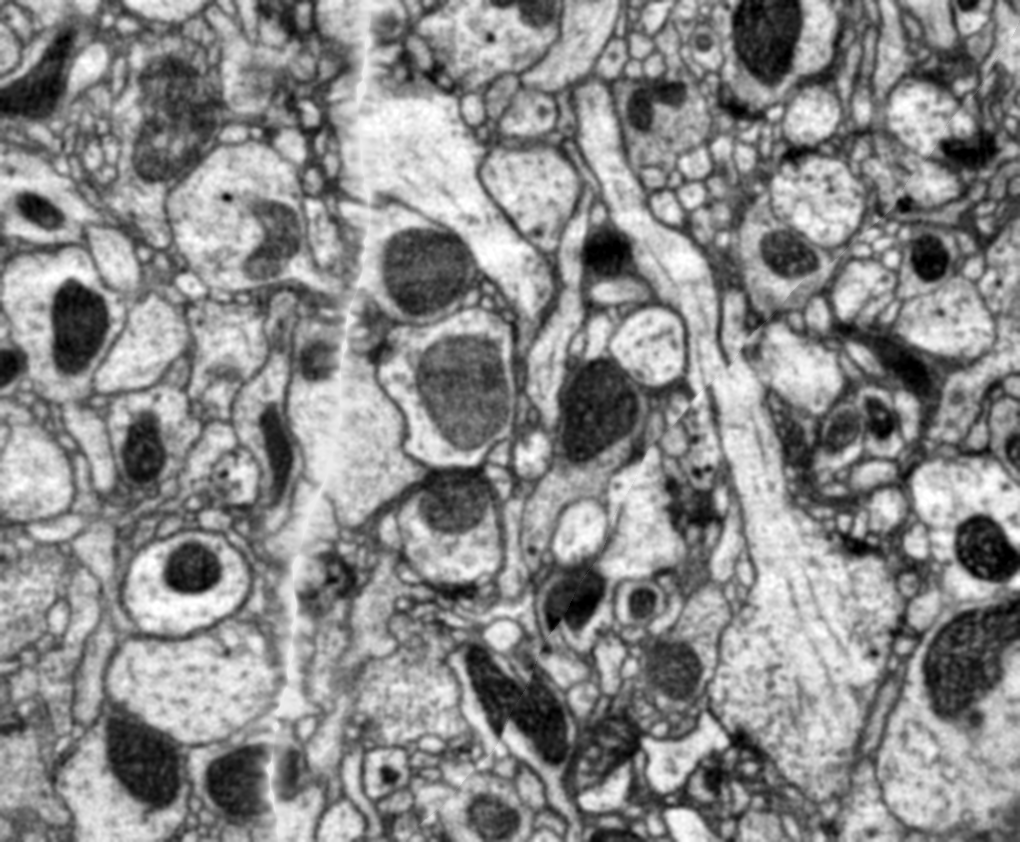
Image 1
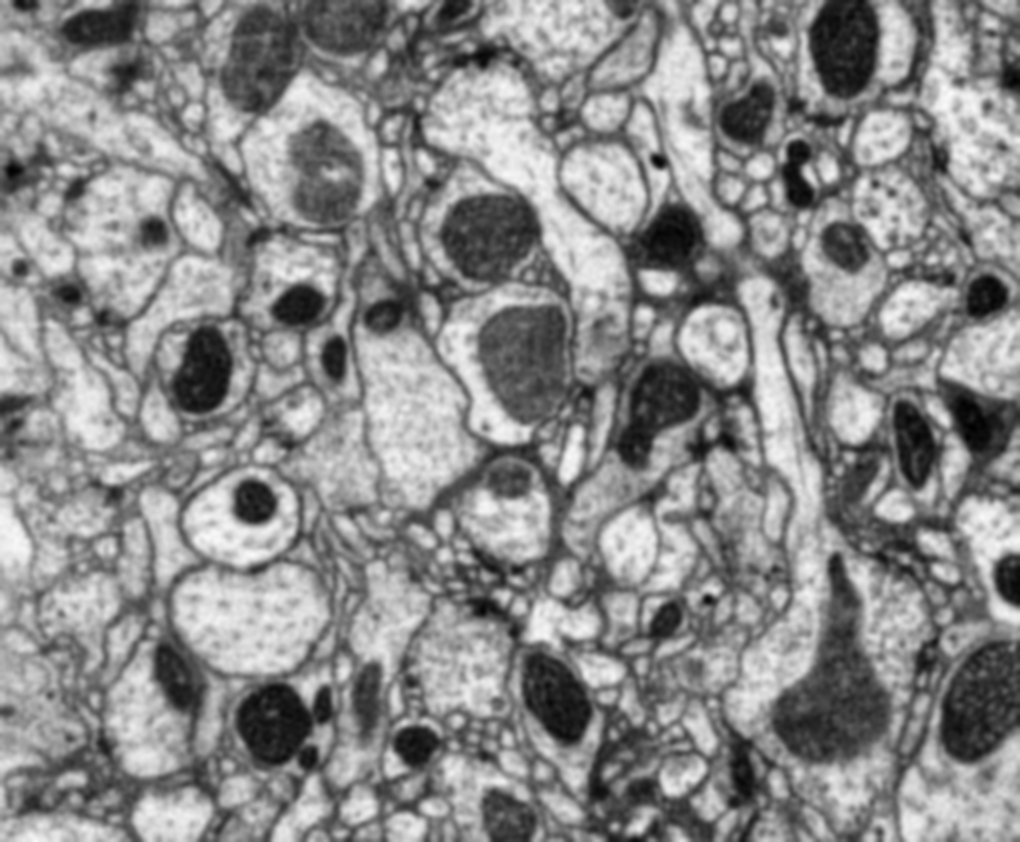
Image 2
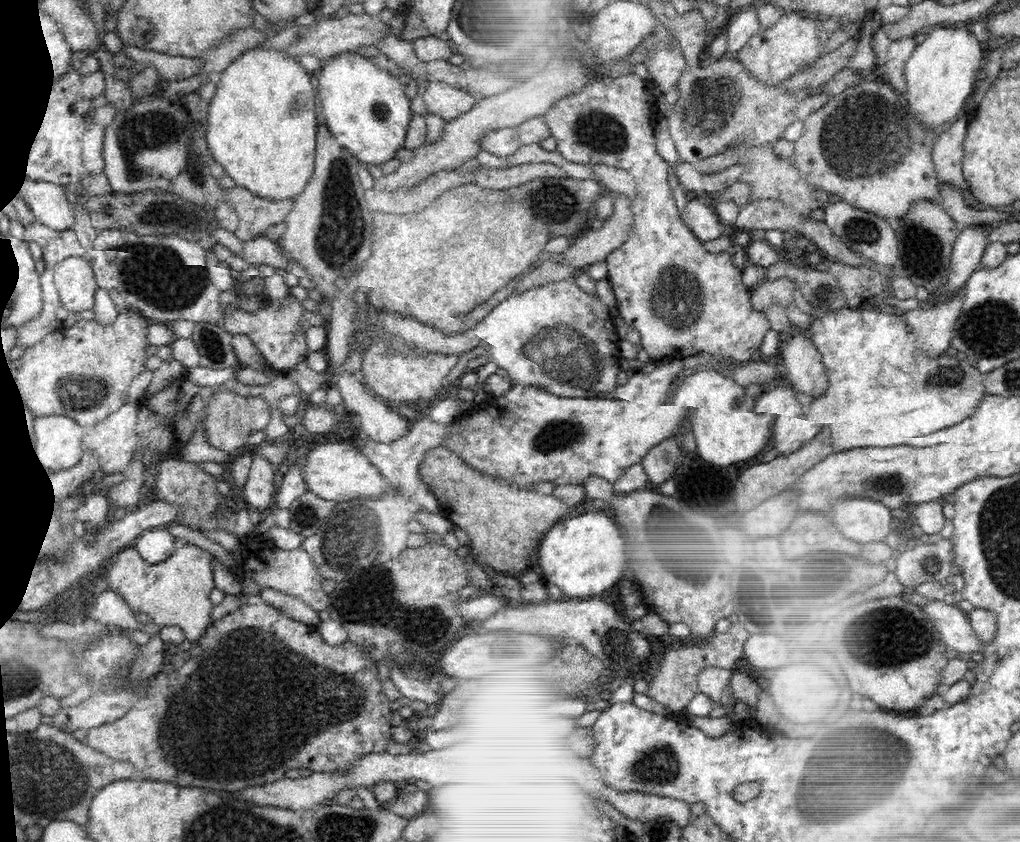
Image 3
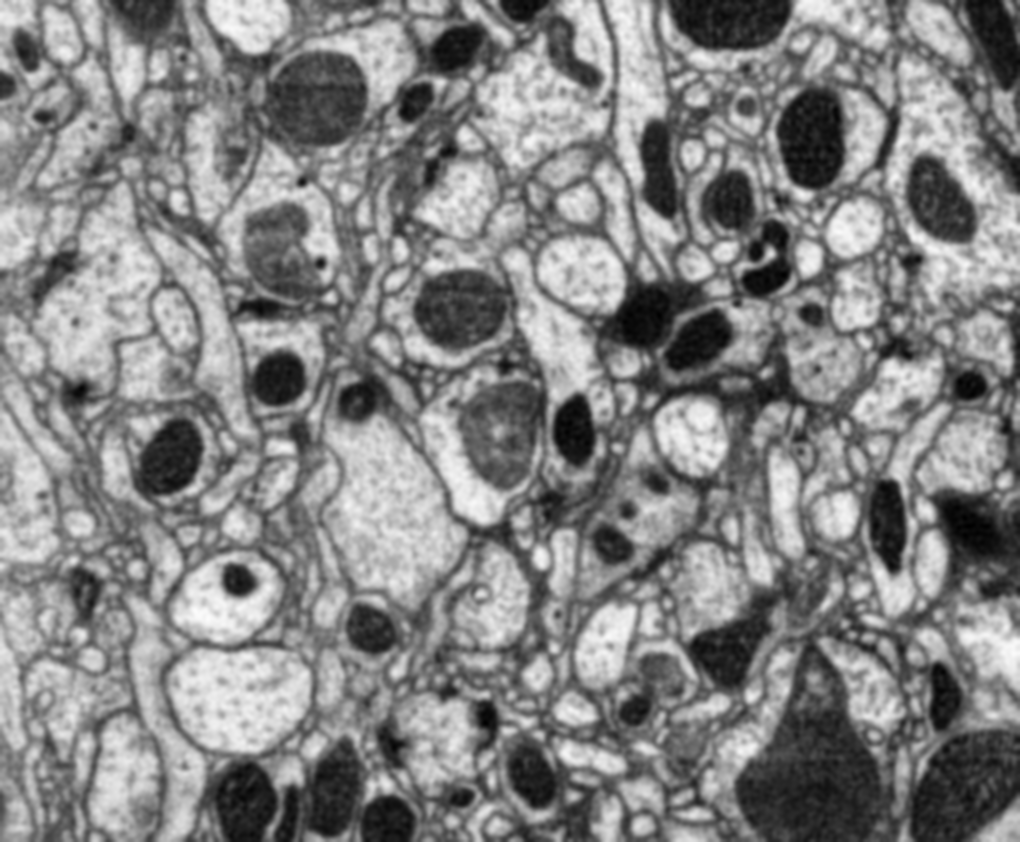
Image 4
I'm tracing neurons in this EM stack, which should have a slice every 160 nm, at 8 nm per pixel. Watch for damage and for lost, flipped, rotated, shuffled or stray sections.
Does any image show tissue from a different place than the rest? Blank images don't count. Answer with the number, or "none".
none

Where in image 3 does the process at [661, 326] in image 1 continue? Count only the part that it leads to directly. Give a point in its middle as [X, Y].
[583, 557]

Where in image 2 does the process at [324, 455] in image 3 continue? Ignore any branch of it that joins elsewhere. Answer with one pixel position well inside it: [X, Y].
[630, 542]

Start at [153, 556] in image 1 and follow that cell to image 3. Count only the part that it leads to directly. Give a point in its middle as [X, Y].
[366, 110]

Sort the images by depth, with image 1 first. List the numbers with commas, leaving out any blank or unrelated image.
1, 2, 4, 3

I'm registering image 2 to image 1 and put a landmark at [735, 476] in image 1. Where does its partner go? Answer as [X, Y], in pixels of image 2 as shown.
[773, 489]

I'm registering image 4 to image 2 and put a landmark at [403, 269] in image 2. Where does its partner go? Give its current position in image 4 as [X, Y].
[378, 349]

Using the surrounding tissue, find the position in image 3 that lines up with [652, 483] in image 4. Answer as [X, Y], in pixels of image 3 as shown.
[539, 514]

